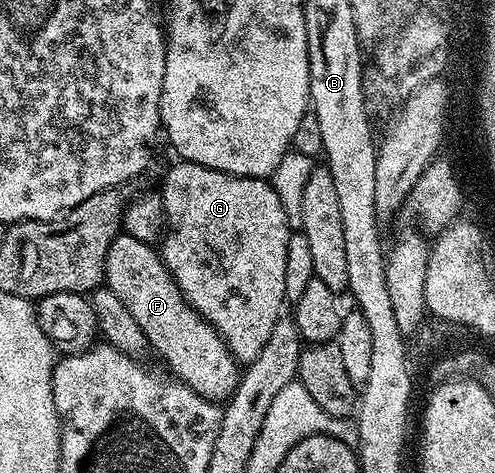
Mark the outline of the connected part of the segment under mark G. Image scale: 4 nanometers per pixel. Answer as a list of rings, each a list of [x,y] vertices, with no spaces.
[[[178,161],[175,164],[175,167],[163,177],[162,184],[160,184],[162,200],[164,201],[164,217],[166,218],[166,229],[160,240],[162,260],[172,273],[180,293],[184,293],[184,297],[192,305],[192,309],[196,309],[196,313],[200,313],[200,317],[204,317],[204,321],[208,321],[214,326],[216,333],[220,333],[220,337],[226,342],[228,349],[233,353],[239,364],[250,364],[256,361],[261,350],[264,349],[264,345],[267,344],[268,337],[271,336],[272,329],[278,319],[283,318],[282,303],[287,302],[284,293],[284,268],[288,258],[288,241],[292,234],[292,228],[284,213],[284,205],[280,205],[280,197],[276,193],[276,189],[266,179],[229,175],[228,173],[220,173],[216,169],[208,169],[204,165],[185,161]]]

